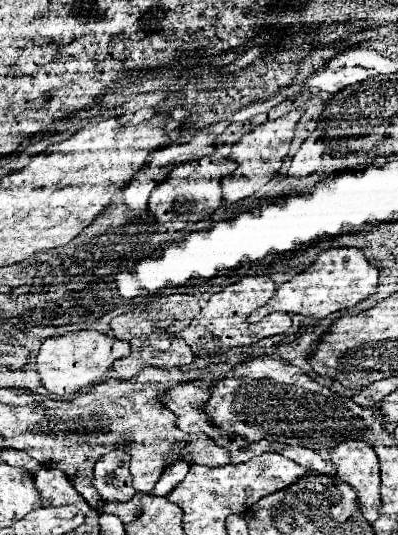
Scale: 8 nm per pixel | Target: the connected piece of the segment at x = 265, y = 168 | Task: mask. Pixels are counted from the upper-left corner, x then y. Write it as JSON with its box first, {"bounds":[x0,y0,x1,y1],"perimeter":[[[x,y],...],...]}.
{"bounds":[221,112,301,204],"perimeter":[[[289,112],[277,120],[269,120],[261,126],[257,126],[253,132],[245,134],[237,144],[233,144],[231,158],[237,162],[237,168],[233,174],[221,178],[225,204],[235,204],[235,202],[255,194],[259,188],[263,188],[279,172],[283,158],[289,152],[293,130],[295,130],[295,124],[299,122],[299,118],[301,118],[301,112]]]}

